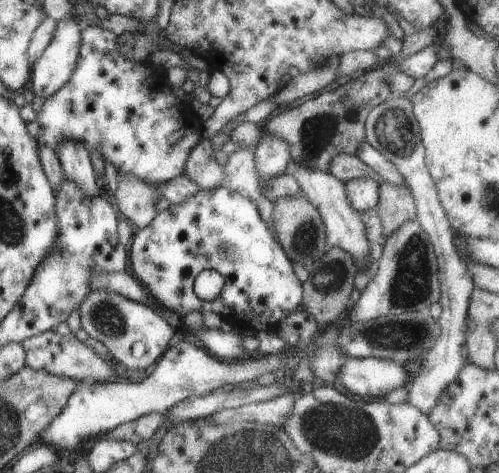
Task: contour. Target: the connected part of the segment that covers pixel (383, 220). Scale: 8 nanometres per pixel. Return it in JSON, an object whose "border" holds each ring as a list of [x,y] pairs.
{"border":[[[381,179],[378,204],[375,207],[380,219],[382,234],[387,237],[405,220],[416,217],[415,202],[406,184],[392,184]]]}

